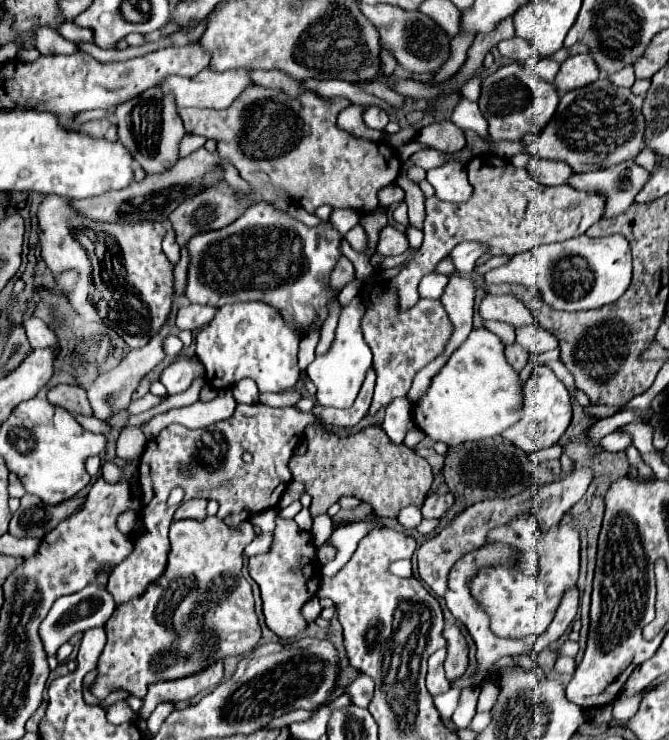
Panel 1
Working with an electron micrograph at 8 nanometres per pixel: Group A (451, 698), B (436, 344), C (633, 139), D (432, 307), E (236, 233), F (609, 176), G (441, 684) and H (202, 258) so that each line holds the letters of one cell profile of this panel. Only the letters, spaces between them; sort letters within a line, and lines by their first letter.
A
B D
C
E H
F
G

